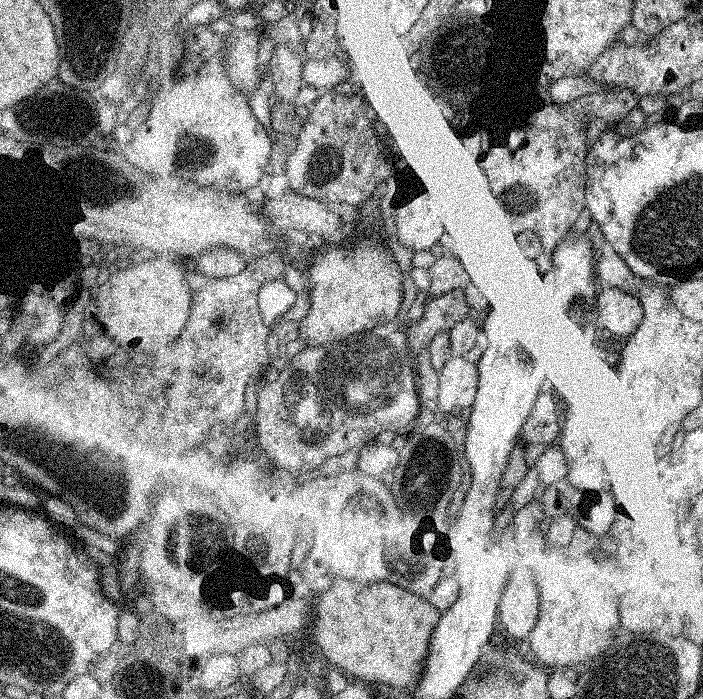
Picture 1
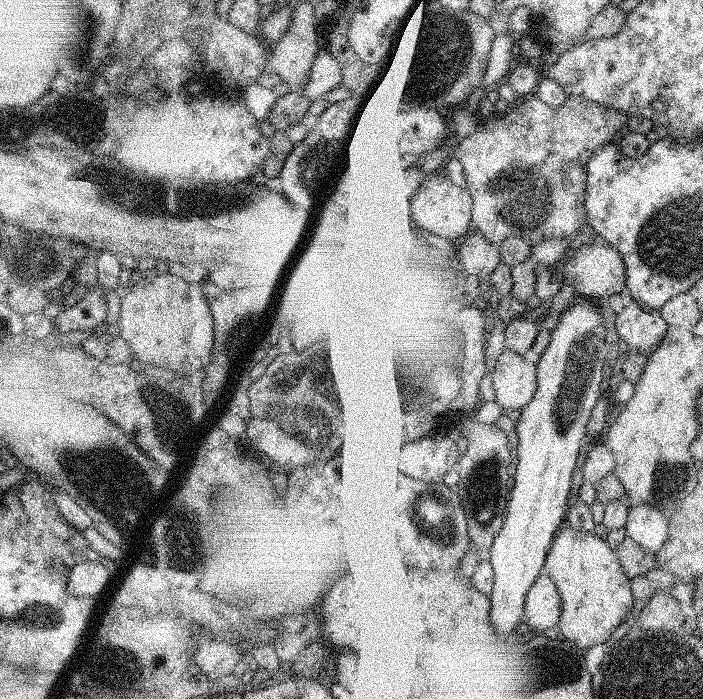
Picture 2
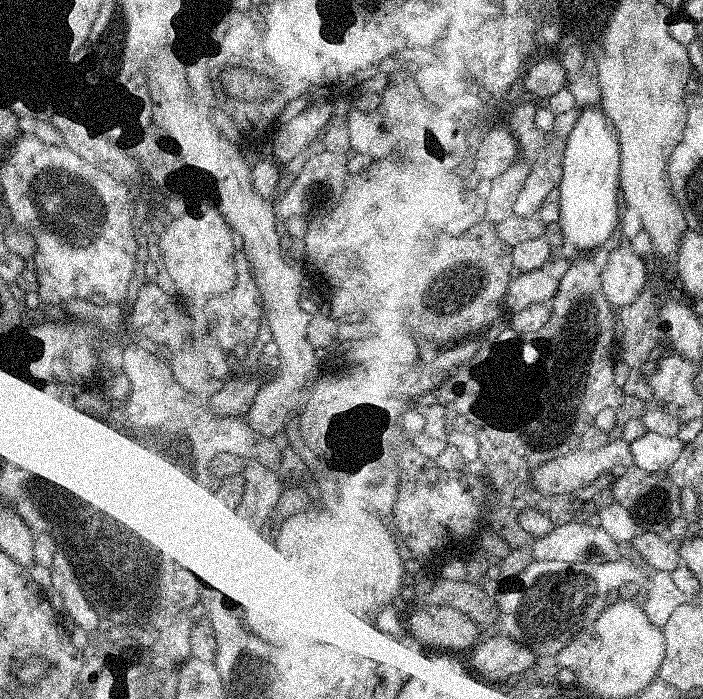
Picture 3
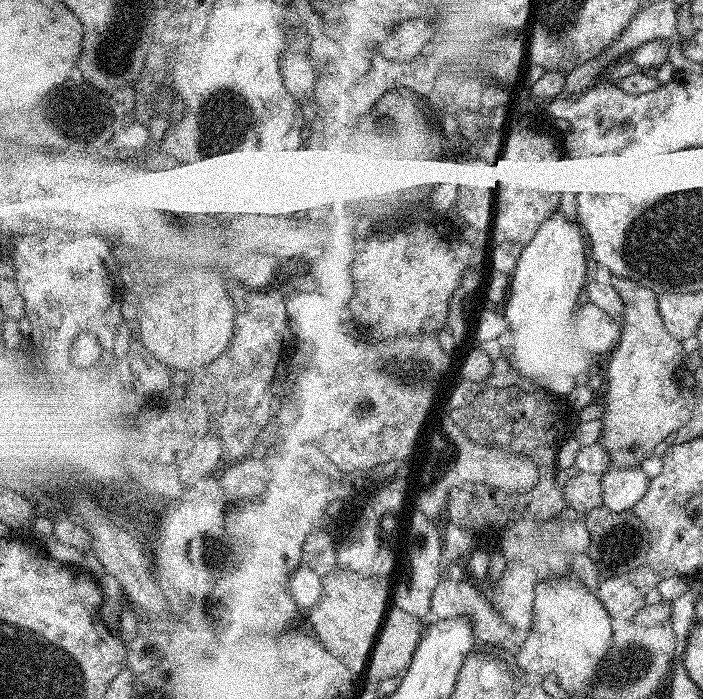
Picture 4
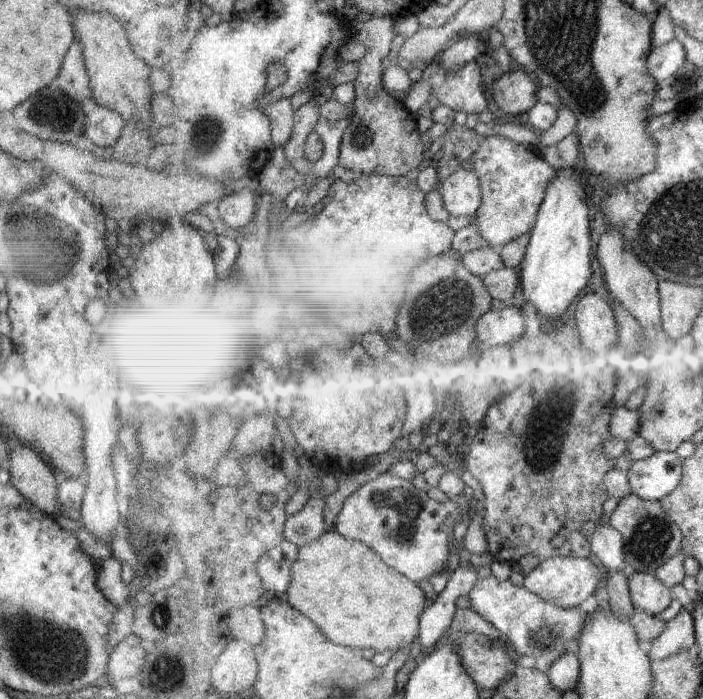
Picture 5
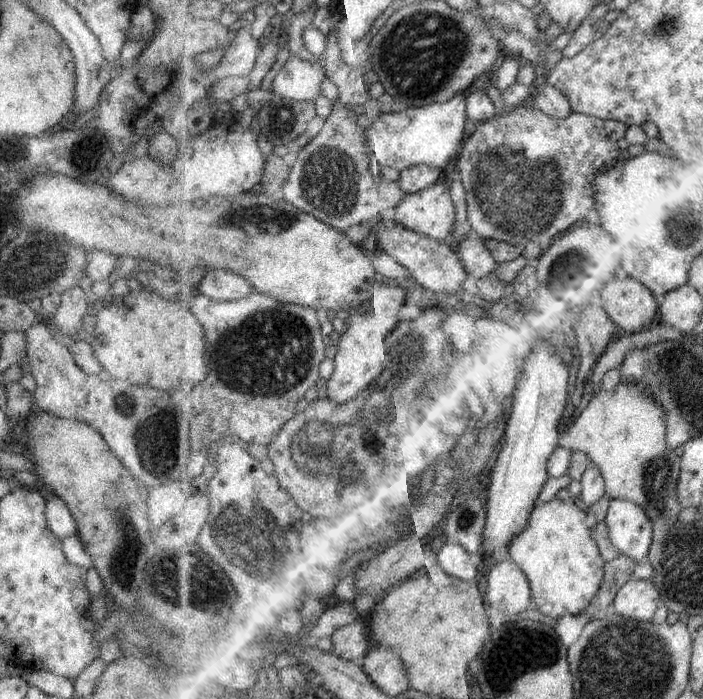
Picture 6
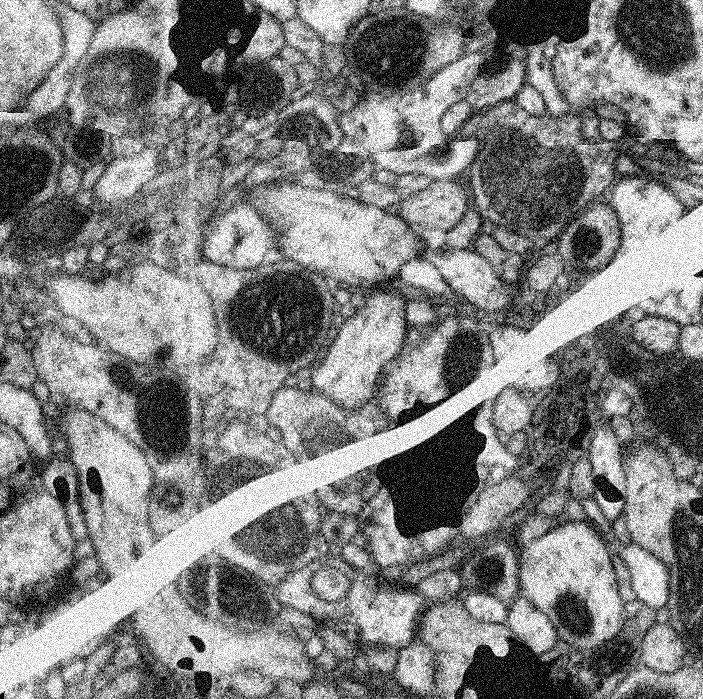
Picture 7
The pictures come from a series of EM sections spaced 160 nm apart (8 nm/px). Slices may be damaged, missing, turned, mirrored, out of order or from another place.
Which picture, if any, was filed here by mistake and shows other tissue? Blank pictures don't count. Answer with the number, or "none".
none

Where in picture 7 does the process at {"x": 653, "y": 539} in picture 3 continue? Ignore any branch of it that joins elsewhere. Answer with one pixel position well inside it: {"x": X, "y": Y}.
{"x": 664, "y": 651}

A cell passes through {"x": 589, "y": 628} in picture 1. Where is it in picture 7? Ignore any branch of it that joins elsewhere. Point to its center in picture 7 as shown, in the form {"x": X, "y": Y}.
{"x": 572, "y": 577}

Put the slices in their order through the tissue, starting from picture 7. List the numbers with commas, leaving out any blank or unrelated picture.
7, 6, 2, 1, 4, 5, 3

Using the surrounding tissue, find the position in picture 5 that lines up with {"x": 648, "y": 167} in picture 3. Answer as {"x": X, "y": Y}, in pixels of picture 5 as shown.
{"x": 621, "y": 201}

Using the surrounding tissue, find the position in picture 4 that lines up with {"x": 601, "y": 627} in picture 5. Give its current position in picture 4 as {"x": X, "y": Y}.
{"x": 578, "y": 629}

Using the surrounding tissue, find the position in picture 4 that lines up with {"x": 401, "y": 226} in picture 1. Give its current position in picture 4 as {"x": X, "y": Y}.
{"x": 455, "y": 223}

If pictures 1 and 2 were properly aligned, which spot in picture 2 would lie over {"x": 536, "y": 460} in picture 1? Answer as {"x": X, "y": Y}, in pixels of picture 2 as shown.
{"x": 592, "y": 454}

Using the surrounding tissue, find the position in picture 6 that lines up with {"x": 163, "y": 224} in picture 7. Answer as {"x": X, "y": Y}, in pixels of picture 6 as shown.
{"x": 154, "y": 259}

